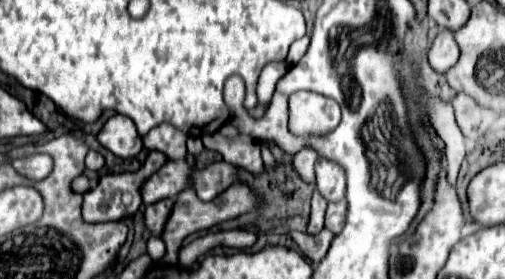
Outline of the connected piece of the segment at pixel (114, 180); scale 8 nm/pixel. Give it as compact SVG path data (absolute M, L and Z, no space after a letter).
M159 151L148 152L144 165L134 173L109 173L100 178L98 186L94 190L86 192L82 218L88 224L102 224L102 222L114 222L124 216L132 216L140 204L142 204L142 182L146 182L150 176L158 171L166 163L166 156Z

